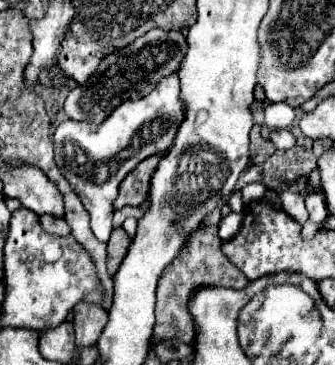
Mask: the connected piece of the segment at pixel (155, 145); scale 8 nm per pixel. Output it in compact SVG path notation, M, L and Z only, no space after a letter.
M170 74L168 78L158 82L148 96L122 102L122 106L112 110L112 114L108 114L108 118L100 126L76 120L66 120L58 124L54 132L56 166L88 210L90 228L98 240L108 242L112 234L112 202L116 200L120 182L142 160L152 154L164 154L172 146L180 120L184 120L178 94L178 78L176 74Z

